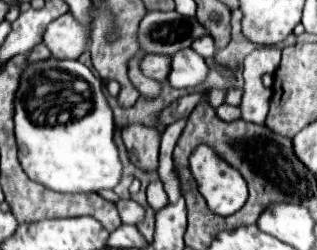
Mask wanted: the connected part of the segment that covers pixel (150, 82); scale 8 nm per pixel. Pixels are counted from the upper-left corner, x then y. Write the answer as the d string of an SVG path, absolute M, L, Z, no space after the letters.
M140 51L132 61L130 61L130 67L128 67L128 77L132 81L132 85L142 93L142 95L148 95L148 97L156 97L160 93L160 83L154 81L154 79L148 79L142 75L138 63L140 63L140 57L144 55L144 51Z

